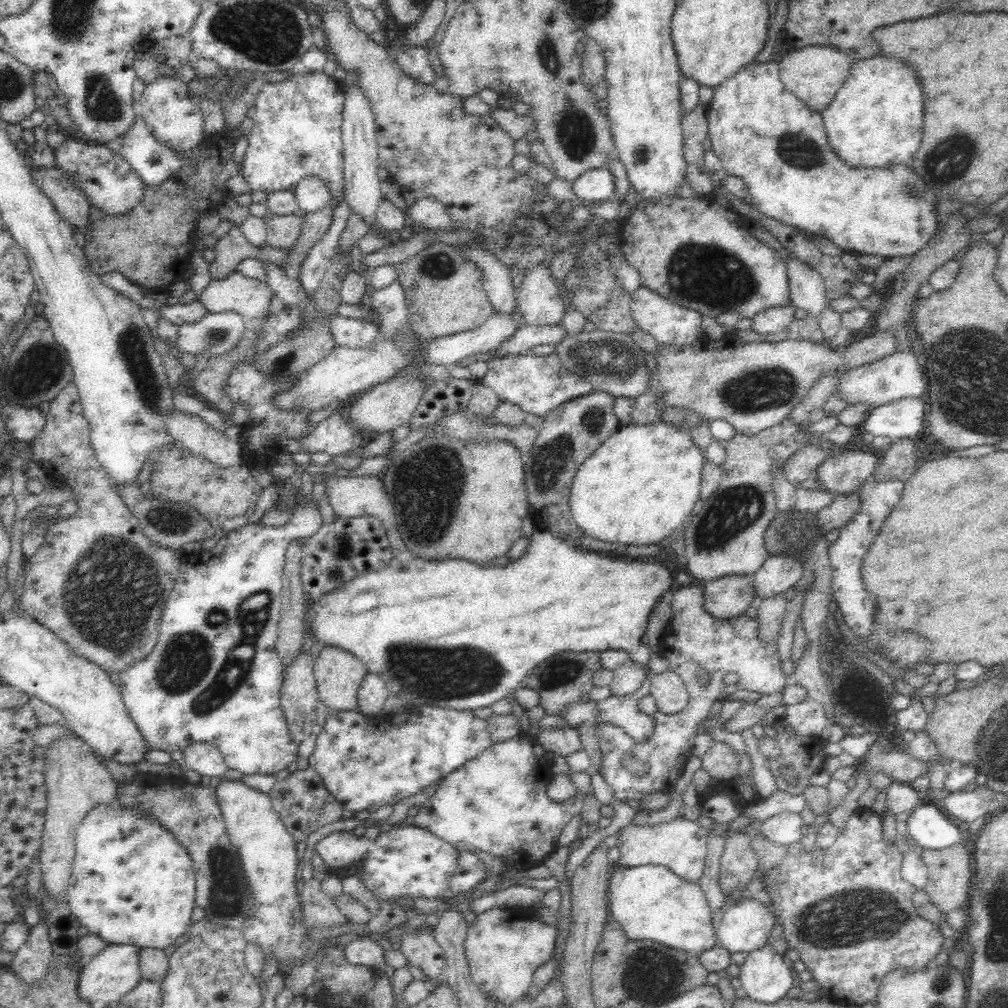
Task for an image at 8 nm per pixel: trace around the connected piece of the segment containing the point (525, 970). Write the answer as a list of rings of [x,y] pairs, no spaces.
[[[537,908],[490,909],[478,915],[478,921],[469,924],[465,938],[465,957],[474,984],[487,996],[510,1006],[527,994],[536,968],[554,954],[556,930],[542,921]]]

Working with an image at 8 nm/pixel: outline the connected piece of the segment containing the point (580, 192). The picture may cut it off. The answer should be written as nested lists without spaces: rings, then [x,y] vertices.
[[[608,166],[587,170],[573,182],[573,191],[580,200],[603,202],[612,200],[615,194],[615,182]]]

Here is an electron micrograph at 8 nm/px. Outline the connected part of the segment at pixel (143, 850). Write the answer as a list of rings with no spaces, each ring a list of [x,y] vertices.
[[[117,803],[92,810],[75,834],[75,859],[66,900],[72,914],[90,934],[113,944],[163,950],[188,928],[194,908],[195,875],[188,851],[162,825],[140,808],[125,810]]]

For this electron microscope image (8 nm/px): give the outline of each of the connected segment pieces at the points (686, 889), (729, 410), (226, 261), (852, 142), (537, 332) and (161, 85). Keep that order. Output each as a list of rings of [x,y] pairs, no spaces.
[[[619,865],[614,867],[609,876],[607,900],[609,920],[620,923],[622,931],[630,940],[654,941],[676,950],[682,950],[695,957],[718,944],[716,940],[714,941],[717,930],[712,927],[710,907],[708,907],[708,901],[701,892],[699,884],[685,882],[664,866],[626,867]]]
[[[728,331],[718,342],[703,338],[692,346],[660,346],[655,356],[658,361],[657,373],[649,376],[649,390],[662,394],[665,407],[686,408],[705,420],[724,419],[738,434],[752,436],[780,424],[788,412],[796,407],[809,390],[830,371],[842,371],[871,363],[894,354],[896,338],[886,332],[872,334],[859,342],[851,342],[838,348],[824,346],[808,340],[782,340],[771,342],[743,342],[735,336],[736,331]]]
[[[234,224],[224,238],[217,240],[215,246],[216,260],[209,264],[211,280],[224,279],[237,271],[237,266],[245,259],[256,259],[266,266],[266,263],[275,265],[285,262],[286,249],[274,248],[268,244],[254,246],[250,244],[241,227]]]
[[[875,55],[852,65],[851,73],[834,100],[820,113],[828,145],[836,157],[840,157],[840,161],[844,161],[848,167],[875,169],[900,163],[912,164],[912,156],[922,140],[922,110],[922,86],[916,78],[916,72],[908,63]]]
[[[561,323],[552,324],[552,326],[524,326],[517,328],[512,336],[498,346],[498,349],[489,351],[489,354],[490,358],[494,359],[511,357],[534,350],[539,345],[558,345],[566,338],[567,335]]]
[[[185,65],[179,73],[180,77],[160,75],[153,83],[145,83],[139,111],[156,140],[174,151],[193,149],[204,132],[202,112],[196,97],[186,85],[186,82],[194,79],[194,70]]]

